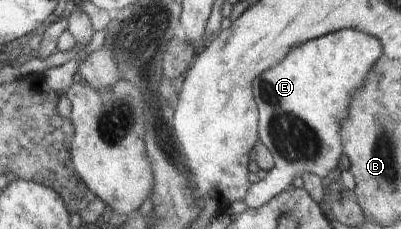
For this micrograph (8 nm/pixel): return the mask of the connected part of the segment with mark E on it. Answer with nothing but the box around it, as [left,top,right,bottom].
[242,29,382,208]

